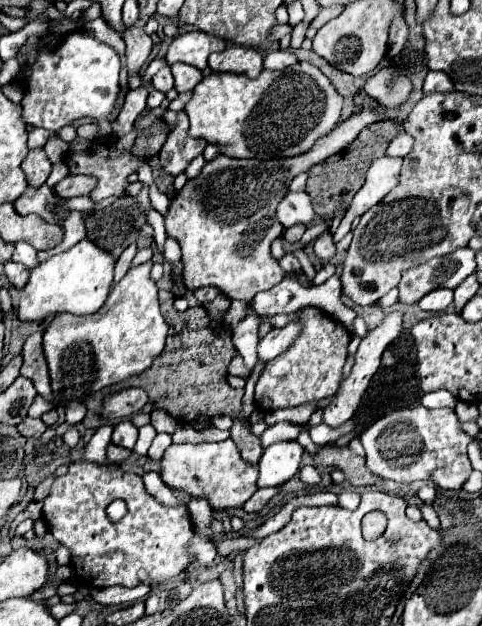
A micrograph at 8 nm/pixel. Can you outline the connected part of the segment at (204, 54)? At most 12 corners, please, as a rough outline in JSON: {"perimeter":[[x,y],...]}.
{"perimeter":[[187,31],[173,39],[167,61],[207,67],[215,51],[227,41],[201,31]]}

